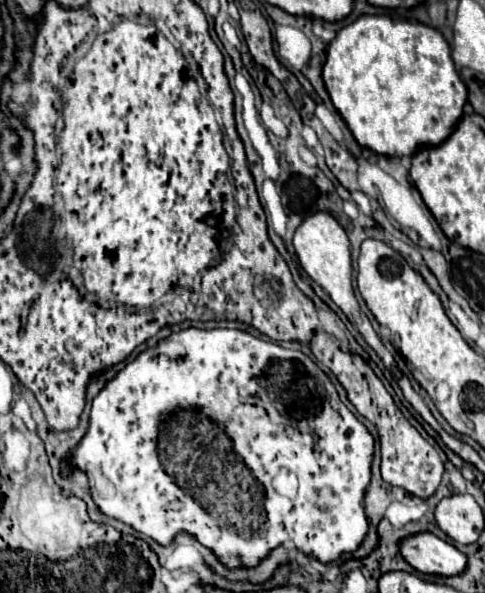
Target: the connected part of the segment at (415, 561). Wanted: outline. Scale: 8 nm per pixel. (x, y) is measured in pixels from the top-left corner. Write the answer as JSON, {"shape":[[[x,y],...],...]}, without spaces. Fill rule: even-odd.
{"shape":[[[418,533],[402,539],[400,551],[418,573],[426,575],[454,577],[468,567],[468,557],[462,551],[432,533]]]}

